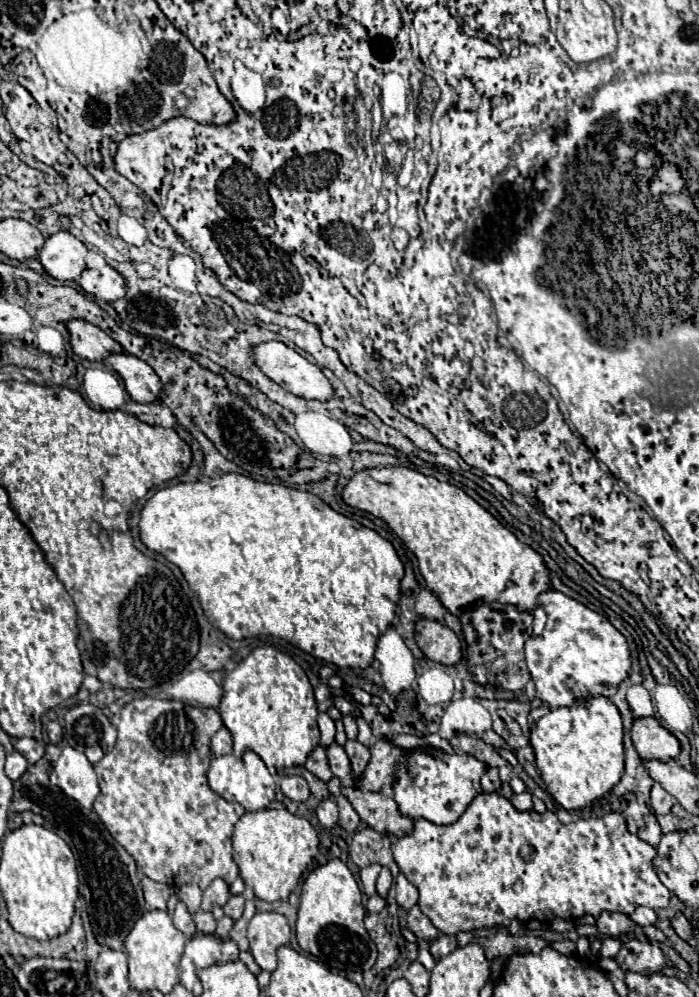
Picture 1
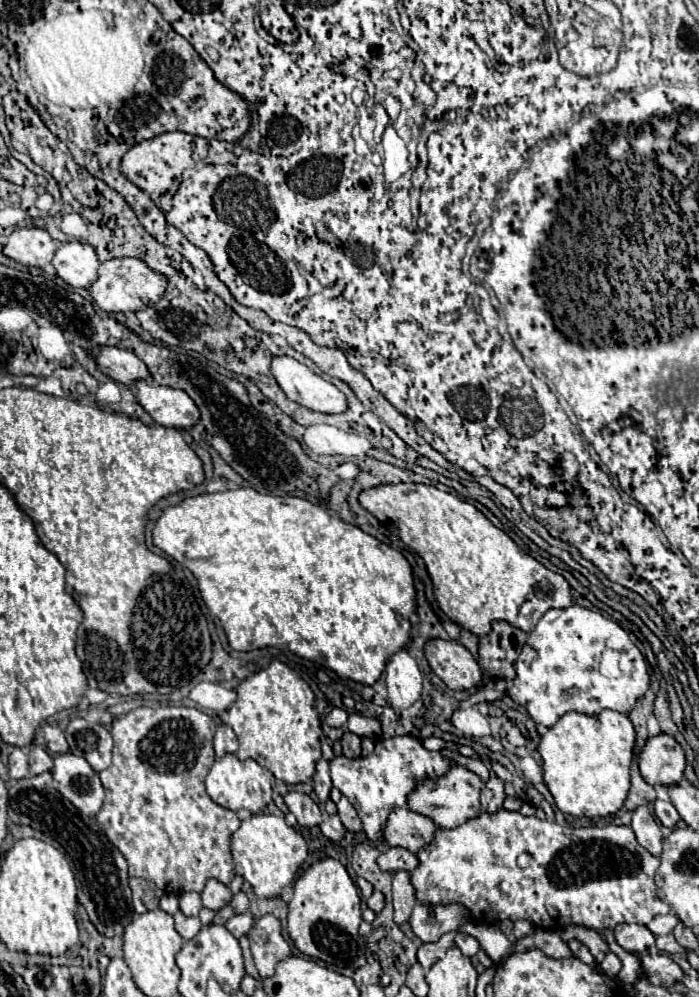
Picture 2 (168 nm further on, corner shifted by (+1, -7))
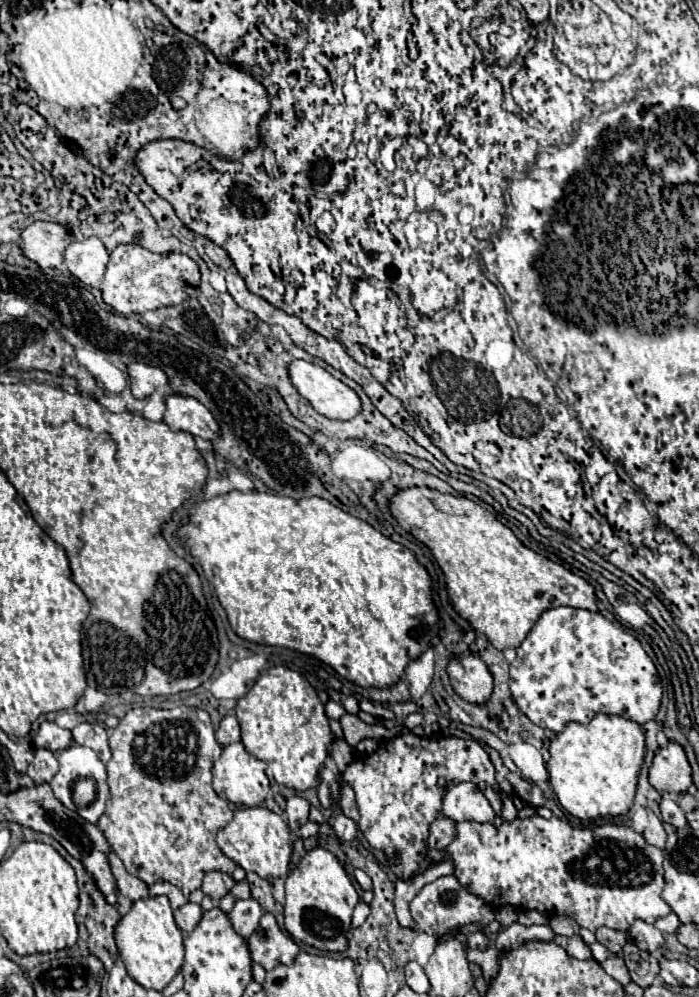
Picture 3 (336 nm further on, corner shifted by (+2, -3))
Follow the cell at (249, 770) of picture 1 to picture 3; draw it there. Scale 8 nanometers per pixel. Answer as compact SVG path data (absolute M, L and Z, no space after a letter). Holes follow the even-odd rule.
M234 742L222 748L222 756L214 762L214 790L230 800L232 804L242 804L242 806L260 806L266 800L266 794L270 790L270 782L266 776L266 762L258 760L250 752L246 752L242 742Z

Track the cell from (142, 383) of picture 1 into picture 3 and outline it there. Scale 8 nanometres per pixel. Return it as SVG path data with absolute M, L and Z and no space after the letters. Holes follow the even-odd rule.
M168 396L164 422L172 430L184 430L190 432L192 436L200 436L210 442L214 442L220 436L220 426L212 412L190 396Z

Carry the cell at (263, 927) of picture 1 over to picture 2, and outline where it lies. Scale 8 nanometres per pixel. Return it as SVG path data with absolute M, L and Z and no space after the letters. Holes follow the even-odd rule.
M265 914L255 920L247 938L251 942L251 954L261 980L273 976L275 964L291 954L291 948L281 934L281 922L273 914Z

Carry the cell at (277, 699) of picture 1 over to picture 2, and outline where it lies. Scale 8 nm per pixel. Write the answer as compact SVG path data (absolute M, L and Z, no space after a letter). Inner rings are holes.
M273 660L267 668L257 670L249 678L245 678L235 688L235 692L237 692L237 700L227 710L227 724L239 738L237 758L239 760L253 758L263 768L271 770L271 774L285 784L307 782L315 772L315 762L321 758L321 748L319 748L321 720L319 720L319 714L315 708L315 696L313 696L309 684L287 664Z

